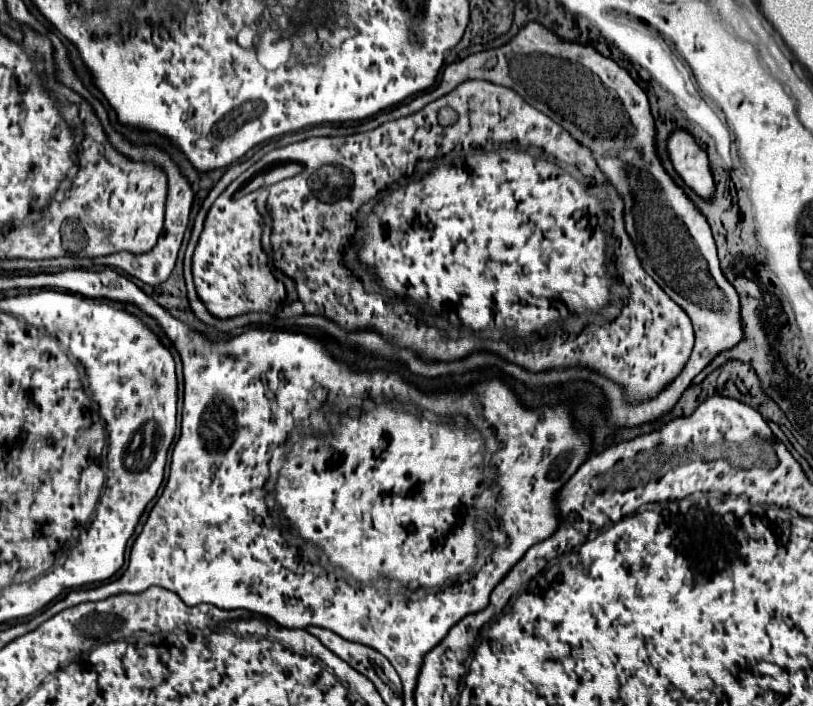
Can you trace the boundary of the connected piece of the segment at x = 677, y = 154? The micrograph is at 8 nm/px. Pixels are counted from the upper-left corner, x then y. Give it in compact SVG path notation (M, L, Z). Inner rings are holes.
M675 131L669 137L669 155L675 171L697 195L713 195L713 177L707 165L707 153L693 141L687 131Z

